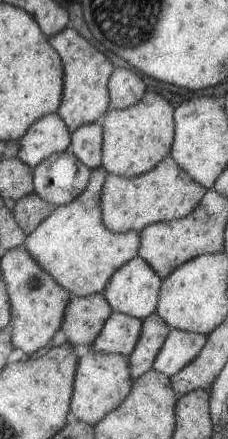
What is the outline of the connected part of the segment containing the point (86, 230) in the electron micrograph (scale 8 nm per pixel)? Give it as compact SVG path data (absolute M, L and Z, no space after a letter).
M103 166L94 169L86 191L70 204L56 207L55 211L31 233L24 245L35 256L35 259L65 289L72 293L73 298L105 293L106 285L115 271L138 255L139 244L141 243L140 232L129 230L119 233L104 225L102 193L104 180L108 173L109 171Z

